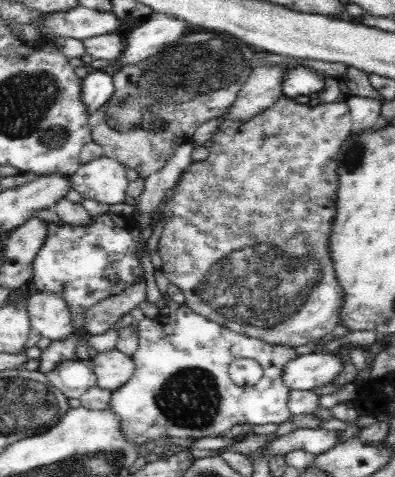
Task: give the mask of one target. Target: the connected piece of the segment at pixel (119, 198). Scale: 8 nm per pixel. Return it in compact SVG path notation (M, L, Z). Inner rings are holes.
M103 155L81 165L69 176L69 183L82 197L112 206L124 203L129 181L124 165Z

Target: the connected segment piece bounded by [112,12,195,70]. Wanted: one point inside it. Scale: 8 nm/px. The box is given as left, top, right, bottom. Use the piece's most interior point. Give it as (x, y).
(159, 30)

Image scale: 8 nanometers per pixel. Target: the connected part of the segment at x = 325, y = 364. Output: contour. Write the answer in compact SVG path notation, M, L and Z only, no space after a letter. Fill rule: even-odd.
M312 352L288 361L283 378L290 390L312 390L334 381L344 369L346 362L339 355Z

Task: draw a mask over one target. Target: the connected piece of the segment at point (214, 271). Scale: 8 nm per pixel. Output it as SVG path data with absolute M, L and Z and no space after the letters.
M290 98L277 99L272 106L266 107L264 111L258 112L250 119L225 117L219 122L217 129L218 134L211 138L214 144L212 144L210 156L204 162L194 161L194 164L190 164L190 168L183 170L183 175L174 186L174 196L166 204L164 231L157 247L162 258L162 269L159 275L166 278L166 283L180 288L188 308L236 333L262 339L275 346L292 348L318 341L325 335L331 334L332 330L342 321L340 312L343 308L343 294L342 288L337 283L336 273L334 273L329 242L332 224L336 218L336 198L339 197L337 154L351 130L350 108L346 101L317 104L314 108L308 108L308 106L292 102Z

